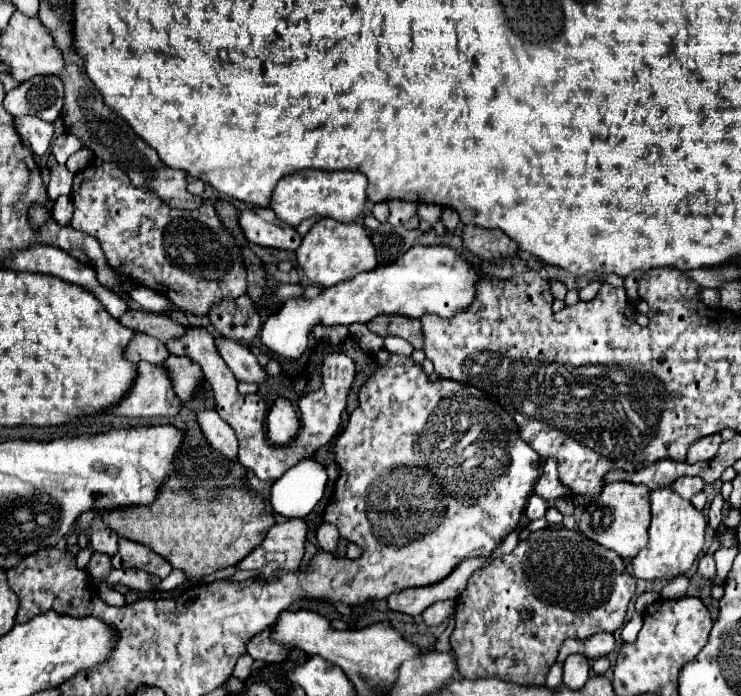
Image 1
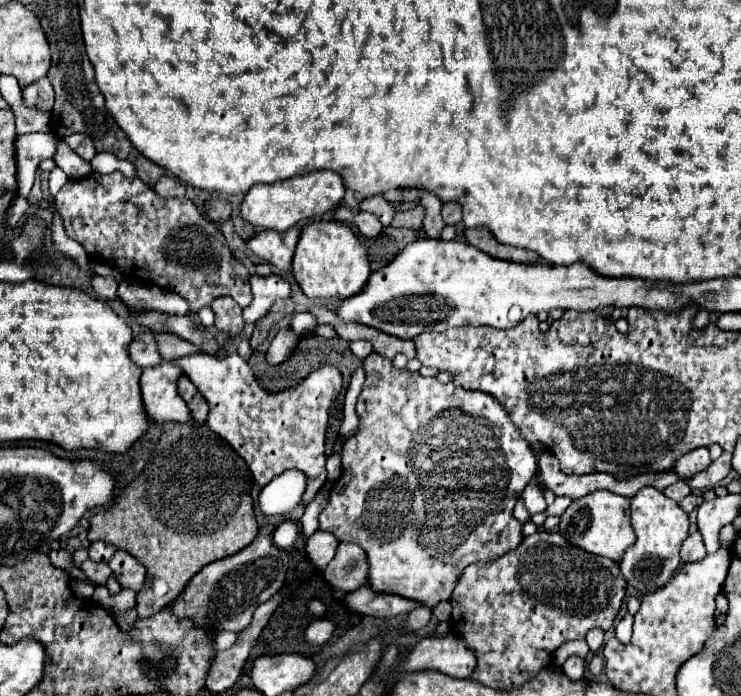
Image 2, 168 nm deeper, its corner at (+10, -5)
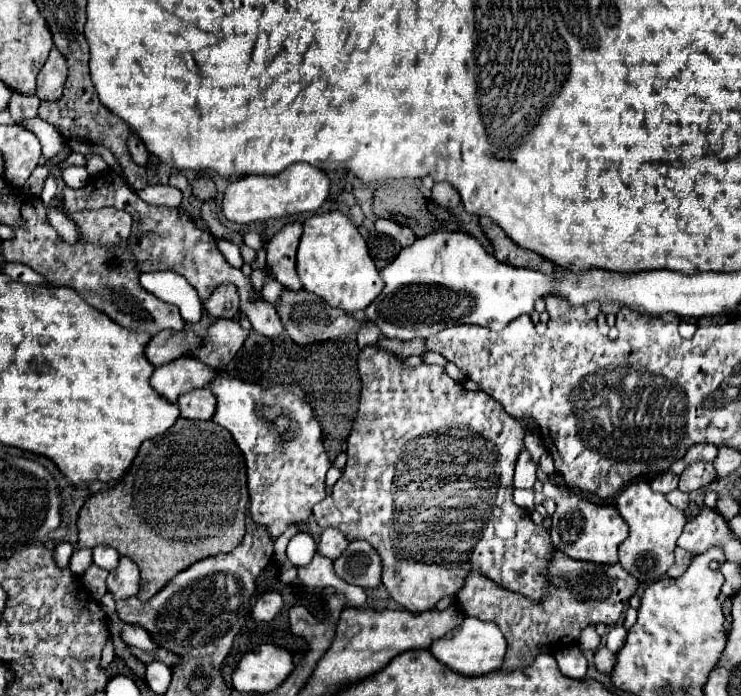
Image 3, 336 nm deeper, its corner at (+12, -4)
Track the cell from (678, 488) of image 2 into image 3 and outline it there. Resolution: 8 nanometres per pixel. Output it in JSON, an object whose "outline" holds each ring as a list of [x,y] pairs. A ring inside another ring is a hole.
{"outline":[[[664,472],[662,476],[656,476],[650,486],[652,486],[654,492],[668,494],[668,492],[672,492],[672,490],[678,488],[678,480],[680,480],[678,474],[674,474],[674,472]]]}

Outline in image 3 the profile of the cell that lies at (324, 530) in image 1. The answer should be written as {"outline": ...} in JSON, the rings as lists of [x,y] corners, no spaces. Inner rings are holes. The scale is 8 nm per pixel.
{"outline":[[[326,528],[320,536],[320,542],[318,542],[318,554],[326,554],[326,558],[332,558],[336,560],[348,546],[350,542],[346,540],[346,536],[336,530],[336,528]]]}

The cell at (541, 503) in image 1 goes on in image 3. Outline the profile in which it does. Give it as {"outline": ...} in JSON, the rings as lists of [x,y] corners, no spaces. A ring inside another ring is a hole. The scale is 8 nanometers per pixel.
{"outline":[[[524,448],[516,460],[516,474],[514,474],[514,488],[532,490],[536,482],[536,464],[530,458],[530,452]]]}

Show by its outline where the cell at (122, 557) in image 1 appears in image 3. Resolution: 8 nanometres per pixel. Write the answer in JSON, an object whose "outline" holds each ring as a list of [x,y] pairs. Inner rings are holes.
{"outline":[[[120,558],[120,566],[108,574],[106,586],[114,600],[132,598],[138,594],[138,566],[130,558]]]}

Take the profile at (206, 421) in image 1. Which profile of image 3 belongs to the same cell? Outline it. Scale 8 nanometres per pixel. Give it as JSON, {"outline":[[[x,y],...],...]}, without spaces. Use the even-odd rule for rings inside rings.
{"outline":[[[180,358],[170,364],[162,364],[154,370],[150,384],[154,390],[158,390],[166,400],[176,402],[180,394],[194,390],[194,388],[206,388],[214,378],[218,370],[202,364],[198,358]]]}

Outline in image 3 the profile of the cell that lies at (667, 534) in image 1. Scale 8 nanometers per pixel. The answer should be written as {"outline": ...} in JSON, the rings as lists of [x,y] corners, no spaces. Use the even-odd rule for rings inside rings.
{"outline":[[[638,480],[628,484],[620,496],[614,500],[614,506],[618,508],[620,516],[630,528],[628,538],[618,546],[620,564],[624,570],[628,570],[632,576],[640,578],[642,584],[654,582],[666,574],[666,570],[674,564],[674,548],[676,540],[682,534],[682,528],[686,524],[686,514],[682,510],[676,510],[664,494],[652,492],[650,484],[646,480]]]}

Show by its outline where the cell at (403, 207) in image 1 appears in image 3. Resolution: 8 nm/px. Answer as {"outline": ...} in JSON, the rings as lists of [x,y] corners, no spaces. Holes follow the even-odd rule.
{"outline":[[[294,222],[284,226],[276,236],[268,240],[266,246],[266,268],[272,278],[276,278],[288,290],[302,290],[296,274],[296,250],[302,236],[302,224]]]}

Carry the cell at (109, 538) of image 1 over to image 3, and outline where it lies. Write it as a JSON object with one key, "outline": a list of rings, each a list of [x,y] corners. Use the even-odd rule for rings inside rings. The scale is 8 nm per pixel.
{"outline":[[[96,546],[94,548],[94,564],[108,570],[108,572],[116,570],[118,560],[120,560],[120,554],[114,548],[110,548],[110,546]]]}

